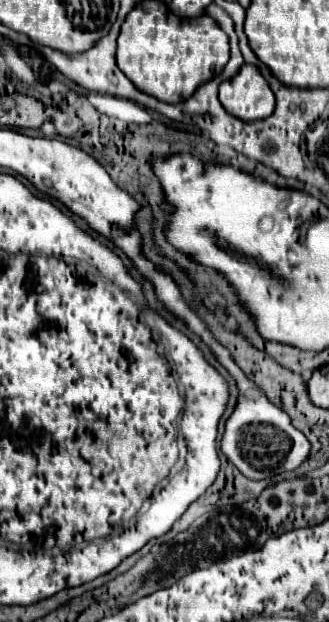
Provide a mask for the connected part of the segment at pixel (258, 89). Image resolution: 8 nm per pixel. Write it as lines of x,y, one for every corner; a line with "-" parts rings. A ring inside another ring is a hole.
242,65
236,77
220,85
220,103
242,121
266,119
274,111
274,93
254,65

